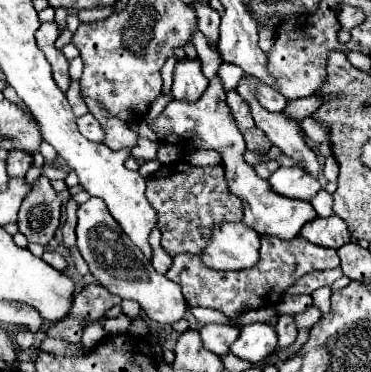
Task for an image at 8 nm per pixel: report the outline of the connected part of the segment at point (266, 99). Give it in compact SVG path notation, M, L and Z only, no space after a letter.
M258 83L256 99L268 111L282 111L286 107L286 97L282 93L278 93L276 89L264 85L264 83Z

